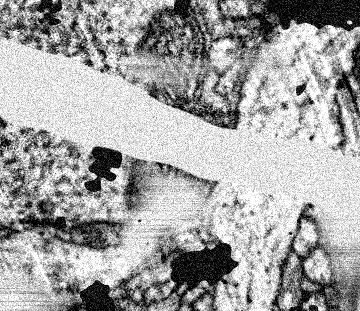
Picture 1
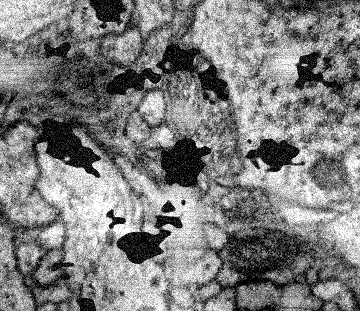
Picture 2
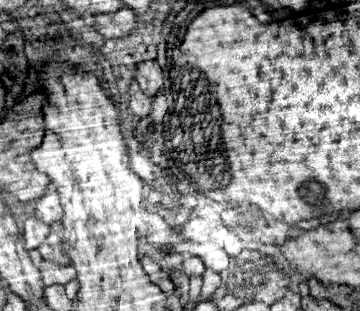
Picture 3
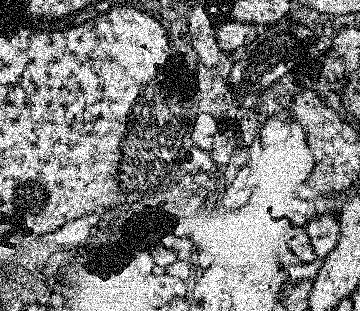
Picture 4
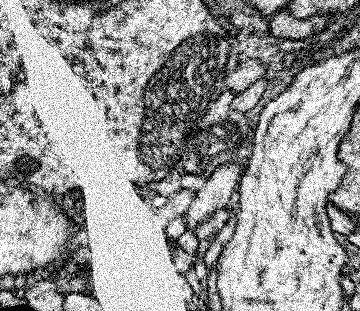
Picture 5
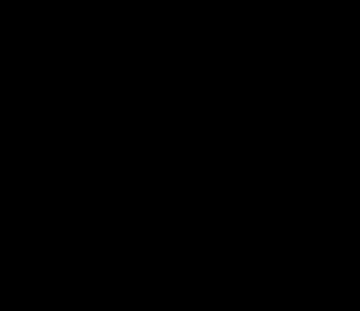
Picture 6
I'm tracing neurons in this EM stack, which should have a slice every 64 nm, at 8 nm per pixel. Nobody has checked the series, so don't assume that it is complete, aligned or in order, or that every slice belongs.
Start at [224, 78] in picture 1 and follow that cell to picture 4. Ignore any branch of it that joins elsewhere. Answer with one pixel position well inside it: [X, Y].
[220, 154]

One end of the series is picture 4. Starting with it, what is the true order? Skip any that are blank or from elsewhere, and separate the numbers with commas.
4, 2, 3, 5, 1

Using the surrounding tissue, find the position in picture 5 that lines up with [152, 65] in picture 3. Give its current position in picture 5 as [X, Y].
[235, 70]

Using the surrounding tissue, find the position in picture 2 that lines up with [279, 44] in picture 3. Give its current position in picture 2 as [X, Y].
[286, 28]

